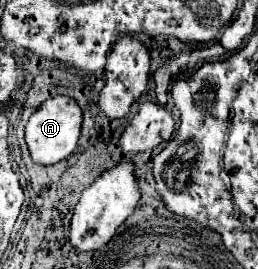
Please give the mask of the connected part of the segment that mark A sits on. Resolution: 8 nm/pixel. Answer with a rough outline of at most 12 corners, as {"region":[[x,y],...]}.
{"region":[[54,96],[30,116],[26,144],[38,164],[68,158],[82,110]]}

